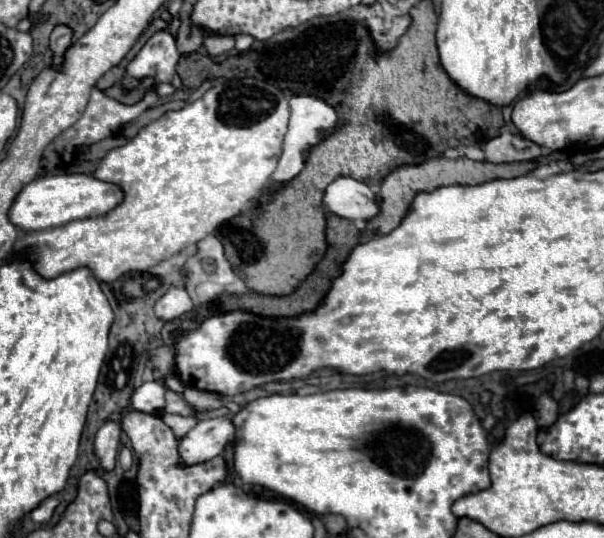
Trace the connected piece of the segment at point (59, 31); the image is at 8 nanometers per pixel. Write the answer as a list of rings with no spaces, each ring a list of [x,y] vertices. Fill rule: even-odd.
[[[58,24],[52,34],[50,34],[50,50],[52,50],[52,62],[50,66],[52,68],[58,68],[64,64],[64,56],[68,52],[68,48],[72,46],[72,28],[64,26],[64,24]]]

